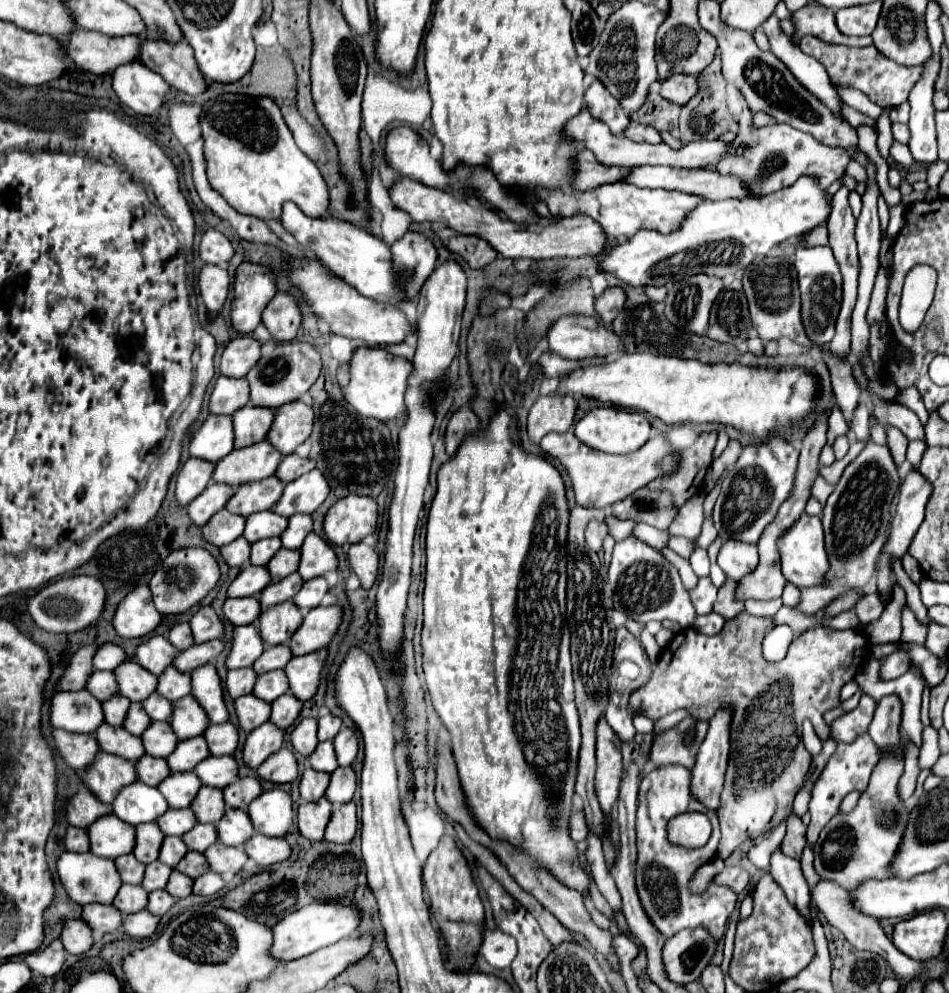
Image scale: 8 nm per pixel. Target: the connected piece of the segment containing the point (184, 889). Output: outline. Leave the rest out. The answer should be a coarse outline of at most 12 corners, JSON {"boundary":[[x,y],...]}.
{"boundary":[[173,872],[167,890],[175,900],[191,894],[193,880]]}

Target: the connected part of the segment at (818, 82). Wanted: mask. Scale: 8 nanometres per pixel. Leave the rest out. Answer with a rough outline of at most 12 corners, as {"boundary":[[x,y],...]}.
{"boundary":[[779,18],[763,24],[771,52],[835,116],[839,94],[827,70],[779,30]]}

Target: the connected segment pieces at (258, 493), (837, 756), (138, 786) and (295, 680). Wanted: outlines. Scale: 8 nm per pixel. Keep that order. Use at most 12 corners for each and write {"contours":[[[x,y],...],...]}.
{"contours":[[[275,476],[235,488],[225,508],[247,518],[271,510],[283,482]],[[869,734],[839,744],[811,788],[813,846],[841,800],[867,786],[879,762]],[[137,780],[111,802],[115,816],[135,826],[157,820],[169,804]],[[325,650],[291,658],[289,690],[301,702],[319,686]]]}

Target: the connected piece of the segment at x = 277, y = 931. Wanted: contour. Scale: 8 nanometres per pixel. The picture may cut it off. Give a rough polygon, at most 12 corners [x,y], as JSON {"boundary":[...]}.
{"boundary":[[303,906],[279,920],[271,956],[303,958],[359,924],[357,908]]}

